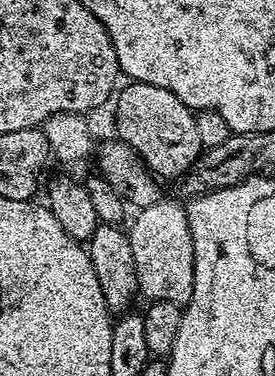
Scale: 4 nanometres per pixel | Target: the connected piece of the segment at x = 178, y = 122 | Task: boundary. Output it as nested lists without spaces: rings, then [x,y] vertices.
[[[129,82],[126,85],[126,88],[122,87],[115,96],[116,135],[119,139],[136,150],[149,171],[158,177],[181,176],[189,167],[192,169],[203,153],[195,127],[197,117],[194,109],[179,102],[179,98],[171,94],[171,90],[163,90],[163,86],[136,82]]]

